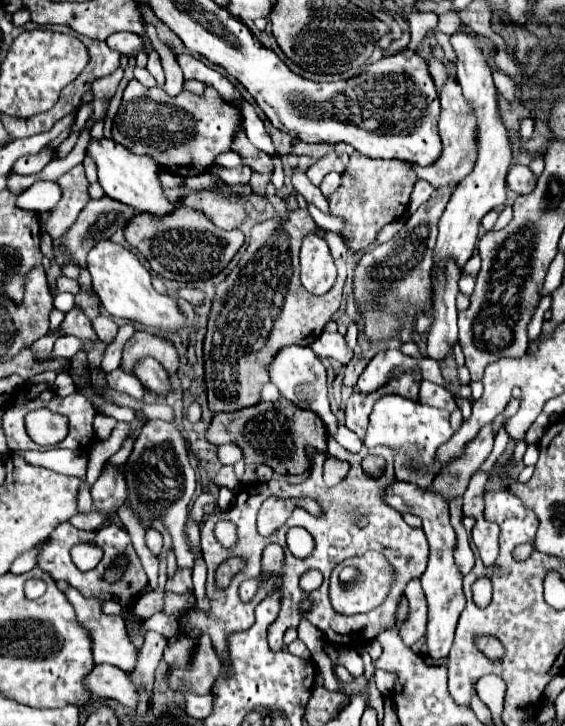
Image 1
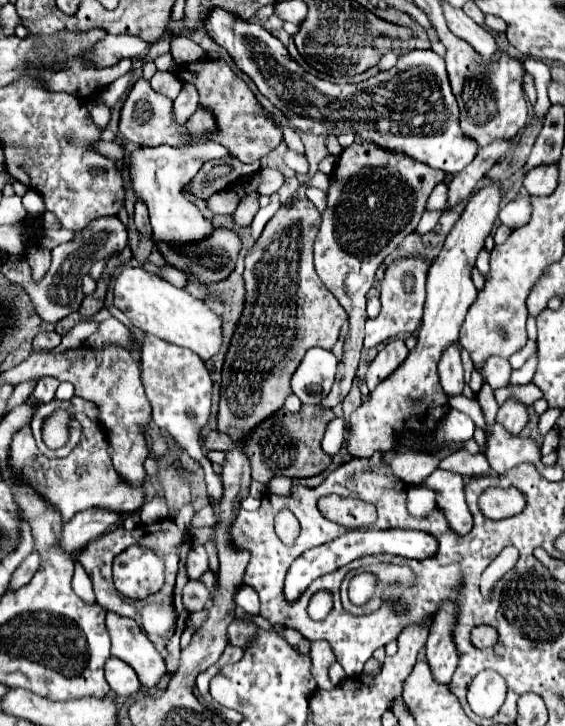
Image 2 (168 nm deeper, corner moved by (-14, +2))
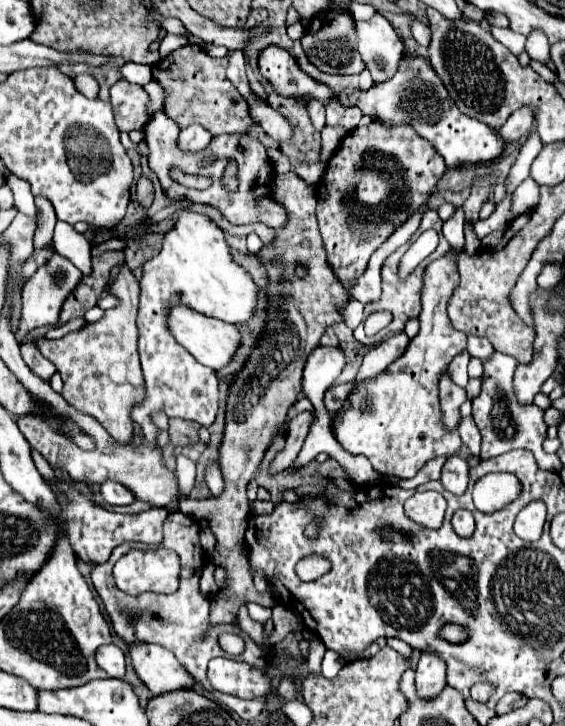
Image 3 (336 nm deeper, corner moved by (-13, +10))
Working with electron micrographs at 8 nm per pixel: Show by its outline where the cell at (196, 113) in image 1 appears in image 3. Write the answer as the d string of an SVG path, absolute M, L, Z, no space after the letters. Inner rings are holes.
M121 79L109 93L119 131L129 133L147 125L147 93L139 85L131 85Z

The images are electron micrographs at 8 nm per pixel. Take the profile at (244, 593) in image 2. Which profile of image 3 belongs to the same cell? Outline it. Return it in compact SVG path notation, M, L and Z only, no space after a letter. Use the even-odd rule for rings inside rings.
M249 603L249 615L253 621L259 621L259 623L267 623L271 619L271 609L265 609L261 605L255 605L255 603Z

